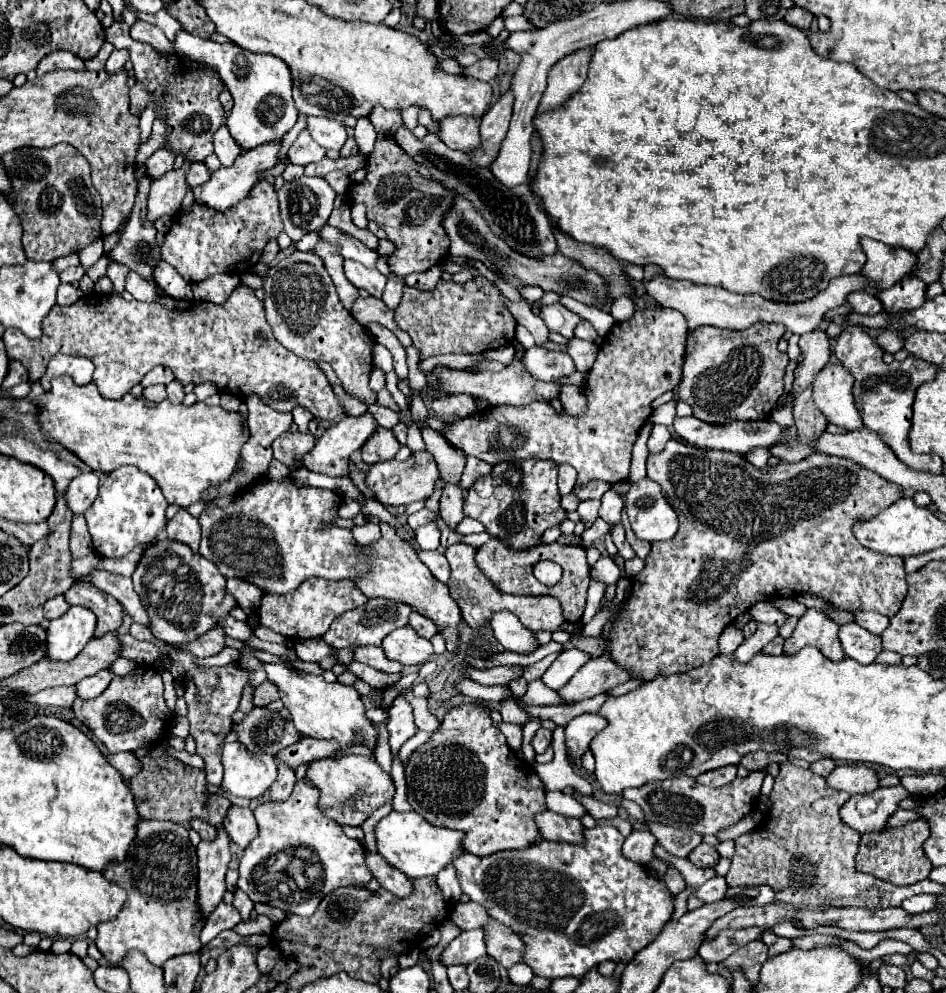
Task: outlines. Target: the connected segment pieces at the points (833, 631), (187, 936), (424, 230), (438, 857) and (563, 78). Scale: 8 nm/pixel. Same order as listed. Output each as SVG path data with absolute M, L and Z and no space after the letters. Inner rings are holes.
M818 610L804 612L794 634L784 642L784 654L796 654L804 646L816 646L830 660L846 658L838 640L838 624Z
M140 820L140 824L136 824L136 840L132 840L132 848L128 848L124 864L108 864L108 868L102 872L108 880L116 882L128 892L124 908L118 912L118 916L96 926L98 936L94 942L110 964L118 964L128 950L142 952L156 966L162 966L168 958L178 954L200 952L202 946L198 936L204 920L200 918L196 906L196 862L196 848L190 844L188 830L182 824L162 820Z
M386 134L376 136L374 150L366 158L366 178L358 184L350 184L346 200L348 200L348 206L364 204L366 218L370 222L376 222L386 232L386 238L396 246L396 250L388 256L388 266L396 276L404 278L412 272L426 272L436 262L440 262L442 258L448 256L450 242L448 242L448 236L444 234L444 228L440 222L442 222L444 212L452 206L452 194L446 188L442 188L440 184L436 184L436 180L422 178L418 174L418 166L408 156L404 156L402 148L390 136L386 136Z
M394 810L376 824L374 834L378 854L384 856L384 860L392 868L404 872L404 876L412 880L422 876L436 876L448 862L452 862L458 856L458 850L462 848L460 842L464 838L464 832L428 824L418 812L394 812Z
M582 48L580 52L572 52L564 60L558 60L548 72L548 88L542 96L538 112L550 112L552 108L562 106L586 80L588 64L592 58L590 48Z

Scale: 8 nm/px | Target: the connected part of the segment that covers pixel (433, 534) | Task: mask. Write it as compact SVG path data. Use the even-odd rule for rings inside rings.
M436 522L416 528L414 536L422 550L438 550L440 548L440 528L436 526Z

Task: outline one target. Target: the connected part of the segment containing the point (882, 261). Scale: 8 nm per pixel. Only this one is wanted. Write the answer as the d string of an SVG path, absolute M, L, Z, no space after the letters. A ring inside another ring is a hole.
M868 238L862 240L862 250L868 260L860 274L872 280L880 290L900 282L916 264L914 252L908 252L906 248L892 248Z

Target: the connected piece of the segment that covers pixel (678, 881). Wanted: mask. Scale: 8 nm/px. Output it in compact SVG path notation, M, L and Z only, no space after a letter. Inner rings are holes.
M668 868L666 874L662 876L662 882L668 886L668 890L670 890L672 894L680 894L680 892L684 890L684 886L686 886L684 876L682 876L680 870L676 870L676 868Z

